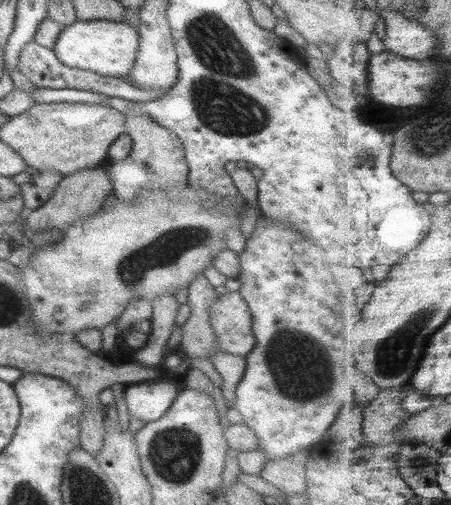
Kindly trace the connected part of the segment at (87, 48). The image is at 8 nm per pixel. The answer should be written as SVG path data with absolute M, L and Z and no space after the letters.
M112 20L74 21L62 27L54 55L70 68L89 70L100 76L128 79L140 48L140 35L133 26Z

